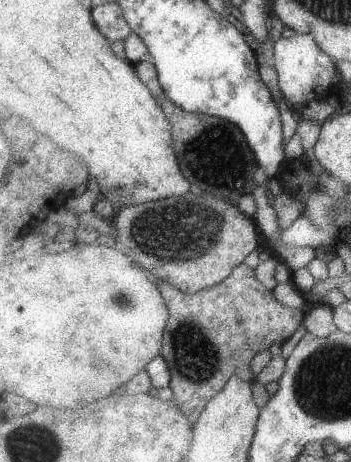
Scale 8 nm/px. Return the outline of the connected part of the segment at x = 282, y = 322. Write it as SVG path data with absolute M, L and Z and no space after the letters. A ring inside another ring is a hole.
M239 264L232 274L220 284L203 288L194 294L182 292L170 281L156 278L157 284L162 286L163 296L169 305L170 324L164 336L164 350L162 356L170 364L171 387L174 391L172 400L188 415L189 422L193 425L198 422L206 405L219 392L224 390L229 380L240 370L248 372L252 360L260 352L272 348L272 344L283 344L303 325L307 309L284 306L276 300L272 289L266 288L258 278L256 270L248 264Z

